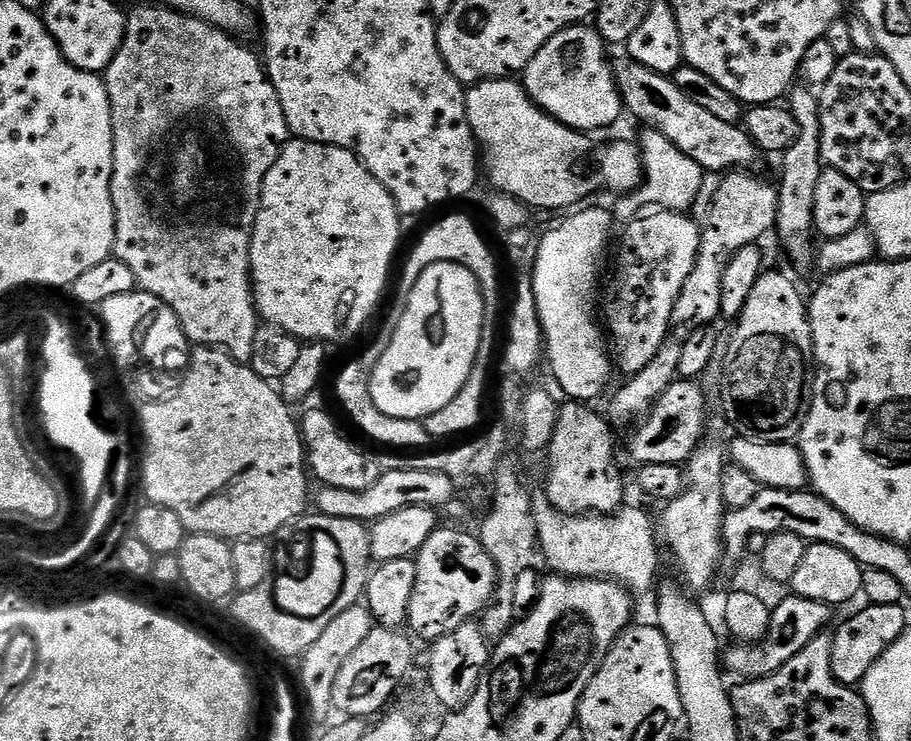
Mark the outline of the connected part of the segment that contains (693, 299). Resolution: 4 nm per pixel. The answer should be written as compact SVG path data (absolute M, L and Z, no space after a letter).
M734 170L721 179L711 206L710 218L700 230L700 245L694 270L690 270L690 278L686 278L686 286L682 286L682 294L678 294L678 302L674 306L673 329L688 330L695 324L708 326L715 319L718 320L722 277L731 258L738 250L759 243L764 234L770 234L775 229L779 189L773 183L770 185L752 174L746 170Z

